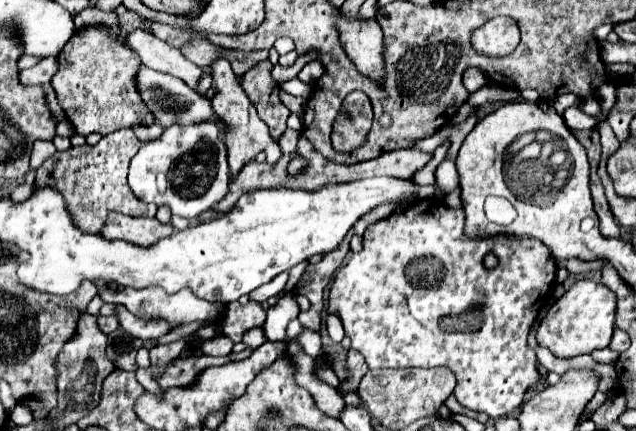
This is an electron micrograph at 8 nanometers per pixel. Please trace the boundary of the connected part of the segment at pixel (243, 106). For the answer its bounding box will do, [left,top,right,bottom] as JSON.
[210,57,282,175]

